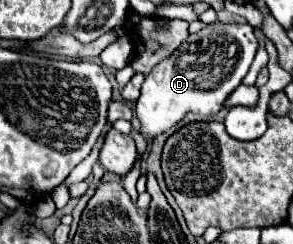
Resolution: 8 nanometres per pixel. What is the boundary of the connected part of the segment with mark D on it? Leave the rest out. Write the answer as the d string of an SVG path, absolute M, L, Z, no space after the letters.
M212 24L196 34L190 34L170 58L164 58L152 68L142 84L142 94L136 102L140 136L154 142L156 136L176 128L188 112L204 118L220 114L228 96L248 74L256 48L258 40L250 24Z

